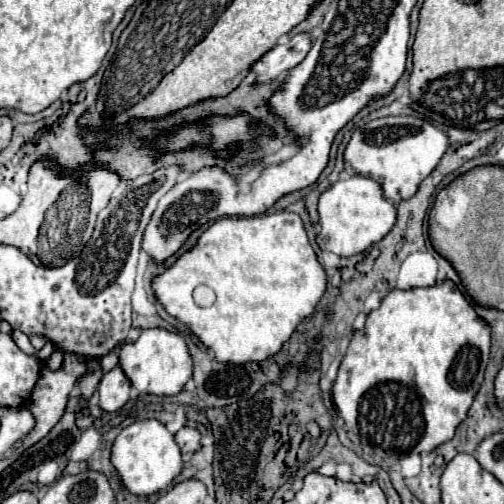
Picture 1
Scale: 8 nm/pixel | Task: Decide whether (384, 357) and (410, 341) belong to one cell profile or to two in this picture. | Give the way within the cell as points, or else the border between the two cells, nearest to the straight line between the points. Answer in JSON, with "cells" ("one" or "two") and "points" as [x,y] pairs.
{"cells":"one","points":[[398,355]]}

